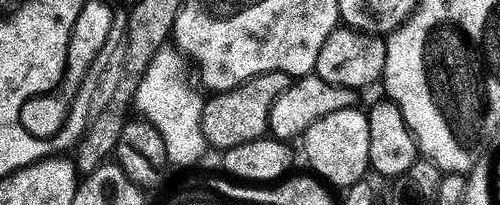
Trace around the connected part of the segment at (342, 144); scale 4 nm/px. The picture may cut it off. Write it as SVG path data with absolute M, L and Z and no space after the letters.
M338 108L321 118L304 134L305 158L318 179L330 182L328 185L348 188L362 181L370 173L372 124L370 115L364 110Z

